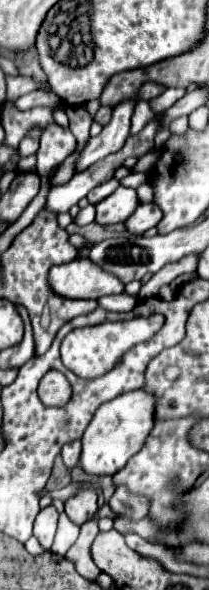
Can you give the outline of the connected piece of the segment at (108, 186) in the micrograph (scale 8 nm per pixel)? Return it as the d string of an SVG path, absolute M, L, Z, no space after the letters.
M109 179L109 181L105 181L105 183L97 185L93 191L89 191L87 199L89 199L89 203L93 203L93 205L95 205L95 203L103 201L105 197L109 197L117 187L119 187L119 181L117 181L117 179Z

